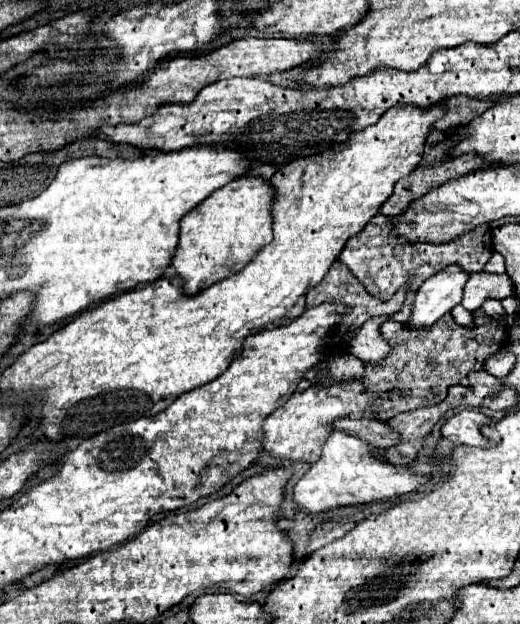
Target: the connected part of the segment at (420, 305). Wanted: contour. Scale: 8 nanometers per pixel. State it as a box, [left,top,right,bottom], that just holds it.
[406,265,470,327]

